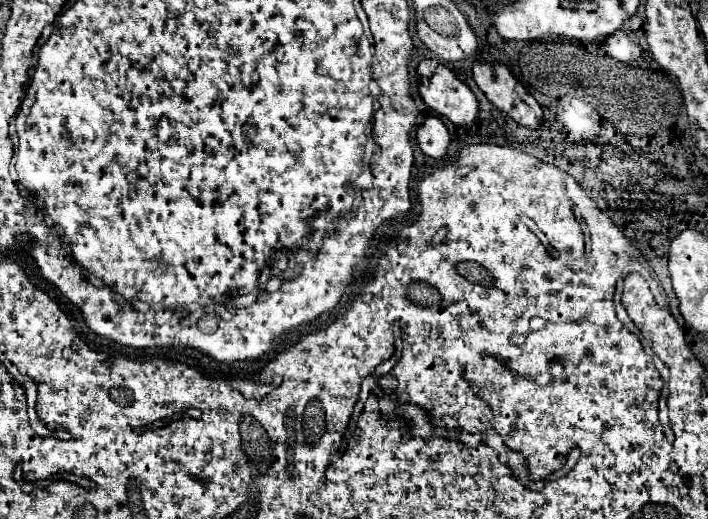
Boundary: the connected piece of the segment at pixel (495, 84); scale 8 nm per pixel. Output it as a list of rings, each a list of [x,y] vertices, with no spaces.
[[[475,63],[473,65],[473,79],[485,97],[507,113],[515,123],[527,129],[539,129],[543,123],[543,109],[527,93],[527,89],[517,83],[511,71],[503,65],[491,63]]]

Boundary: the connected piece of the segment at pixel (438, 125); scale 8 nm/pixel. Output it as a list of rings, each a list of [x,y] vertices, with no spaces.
[[[427,117],[425,123],[417,131],[417,141],[425,155],[433,159],[441,159],[447,153],[451,135],[439,117]]]

